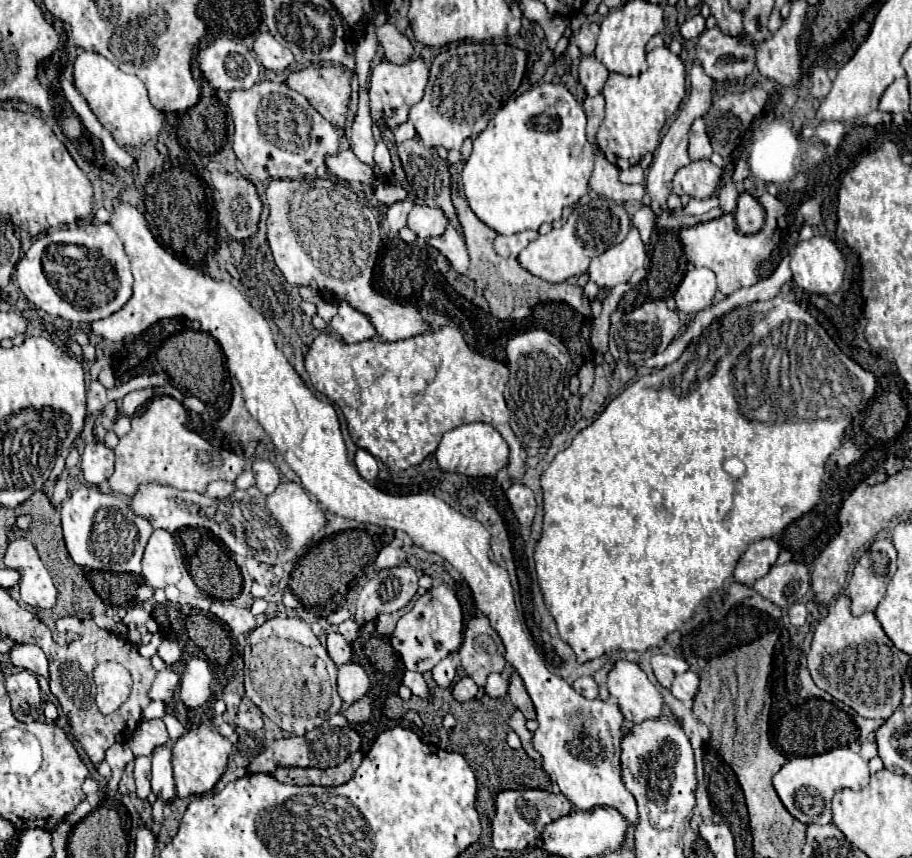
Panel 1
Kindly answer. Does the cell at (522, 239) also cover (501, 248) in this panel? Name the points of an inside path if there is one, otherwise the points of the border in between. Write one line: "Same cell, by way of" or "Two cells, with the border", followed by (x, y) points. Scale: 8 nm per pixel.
Same cell, by way of (516, 246), (505, 239)

